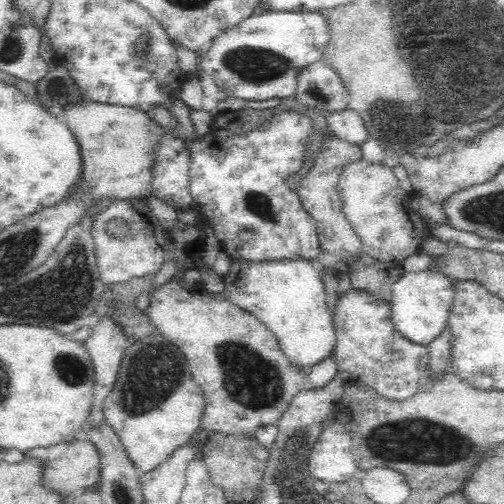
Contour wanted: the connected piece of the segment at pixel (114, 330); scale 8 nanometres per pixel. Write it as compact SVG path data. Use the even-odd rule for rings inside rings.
M96 316L92 332L82 343L89 352L98 386L113 386L118 368L130 342L122 326L110 316Z

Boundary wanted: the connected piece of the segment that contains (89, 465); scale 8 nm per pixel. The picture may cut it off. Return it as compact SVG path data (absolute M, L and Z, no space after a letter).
M72 440L65 455L49 462L45 472L48 477L45 481L49 484L56 484L63 492L70 493L101 481L102 450L92 440Z

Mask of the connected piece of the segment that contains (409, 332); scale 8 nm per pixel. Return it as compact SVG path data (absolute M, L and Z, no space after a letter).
M430 268L419 273L406 273L392 287L390 296L390 323L394 330L412 344L427 346L438 336L449 318L452 300L452 280Z

